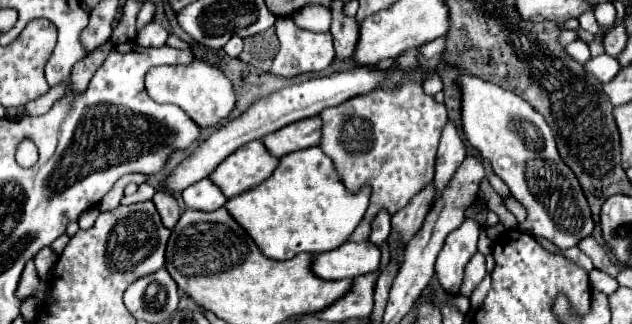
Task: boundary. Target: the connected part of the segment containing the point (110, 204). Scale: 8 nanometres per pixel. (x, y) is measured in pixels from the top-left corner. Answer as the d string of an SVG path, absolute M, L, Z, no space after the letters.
M135 173L122 176L113 188L99 202L98 208L101 212L106 212L117 208L124 196L124 189L129 183L142 184L146 181L146 175Z

